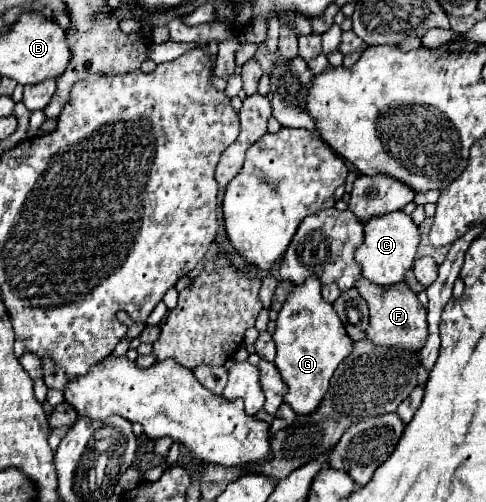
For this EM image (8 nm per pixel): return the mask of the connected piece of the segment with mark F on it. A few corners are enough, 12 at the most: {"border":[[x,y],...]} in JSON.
{"border":[[406,284],[356,288],[370,308],[374,346],[418,352],[426,308]]}

